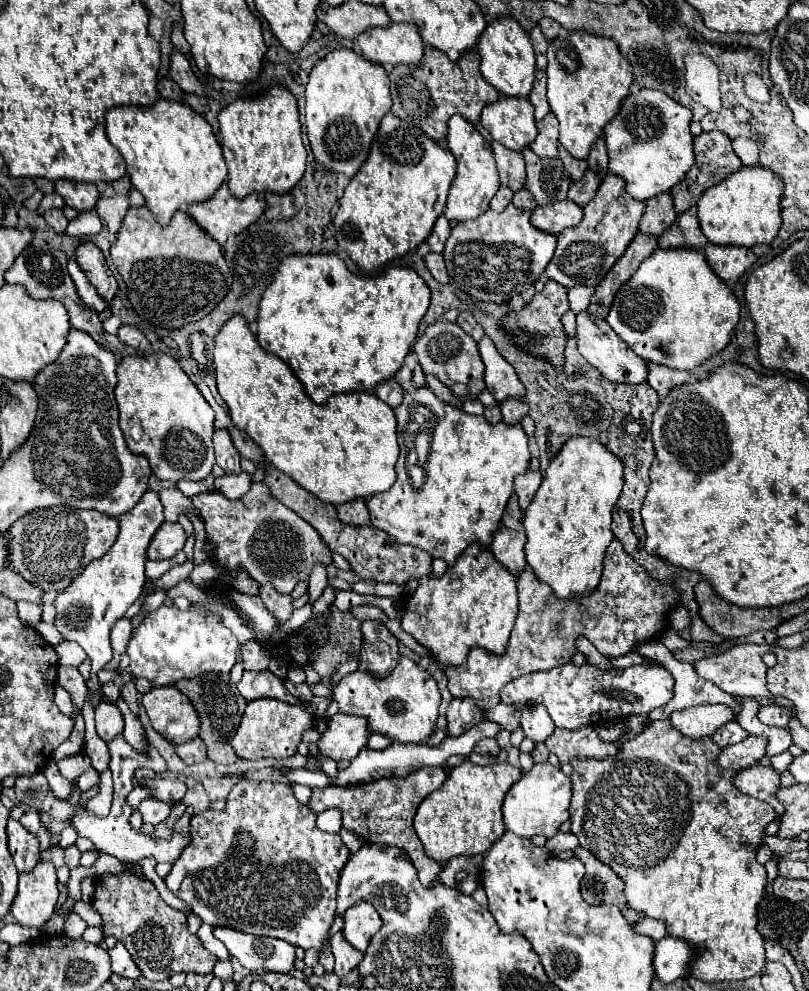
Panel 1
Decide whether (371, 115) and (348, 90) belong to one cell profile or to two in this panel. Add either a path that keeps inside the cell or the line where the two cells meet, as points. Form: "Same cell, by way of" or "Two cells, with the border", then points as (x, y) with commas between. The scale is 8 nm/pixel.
Same cell, by way of (362, 103)

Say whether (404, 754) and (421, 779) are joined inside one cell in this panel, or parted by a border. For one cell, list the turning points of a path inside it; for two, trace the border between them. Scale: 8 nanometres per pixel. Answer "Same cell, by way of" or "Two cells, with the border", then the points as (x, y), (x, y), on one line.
Two cells, with the border (332, 784), (340, 786), (360, 785), (385, 777), (406, 777), (409, 773), (424, 766), (445, 767)

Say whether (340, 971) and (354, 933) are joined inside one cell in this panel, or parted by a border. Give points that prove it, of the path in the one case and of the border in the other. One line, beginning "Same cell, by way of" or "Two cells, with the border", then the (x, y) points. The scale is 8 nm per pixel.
Two cells, with the border (342, 932), (343, 937), (345, 937), (349, 945), (352, 945), (355, 949), (357, 949), (358, 952), (364, 953)

